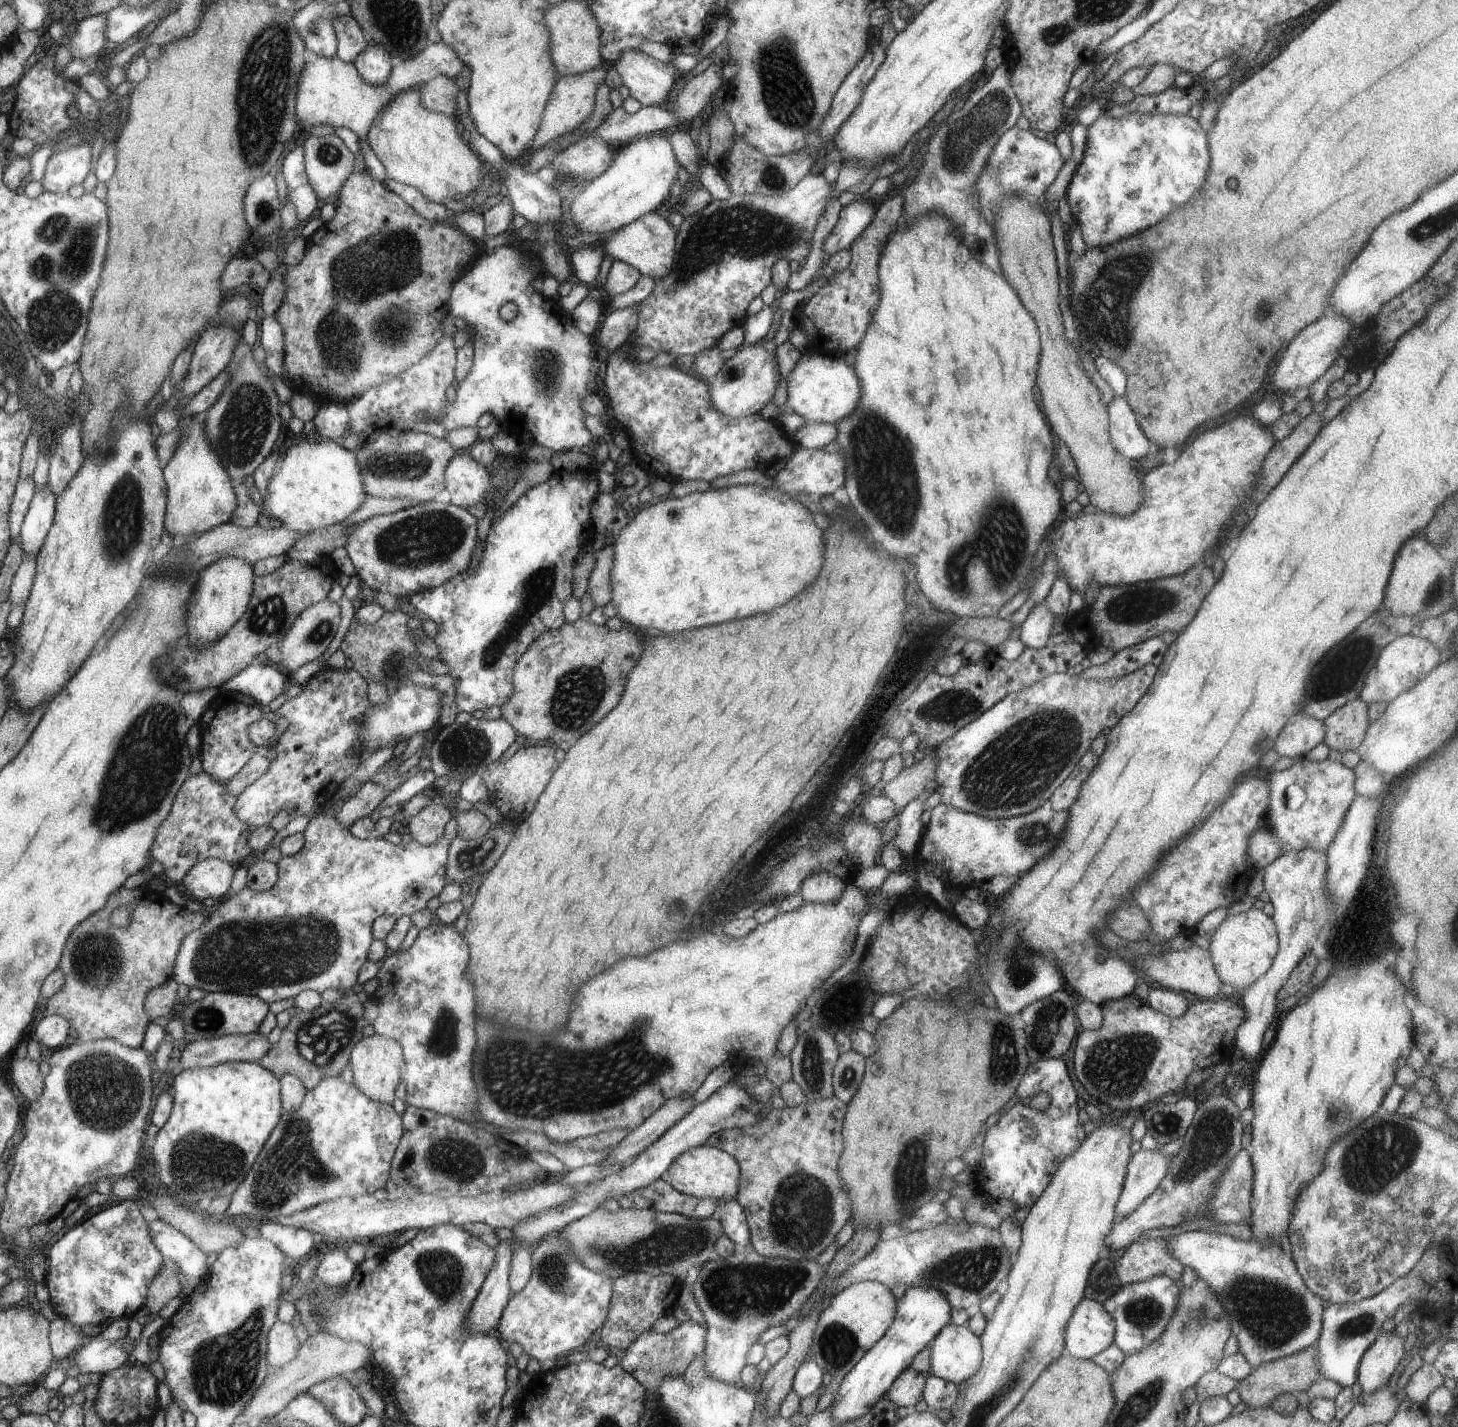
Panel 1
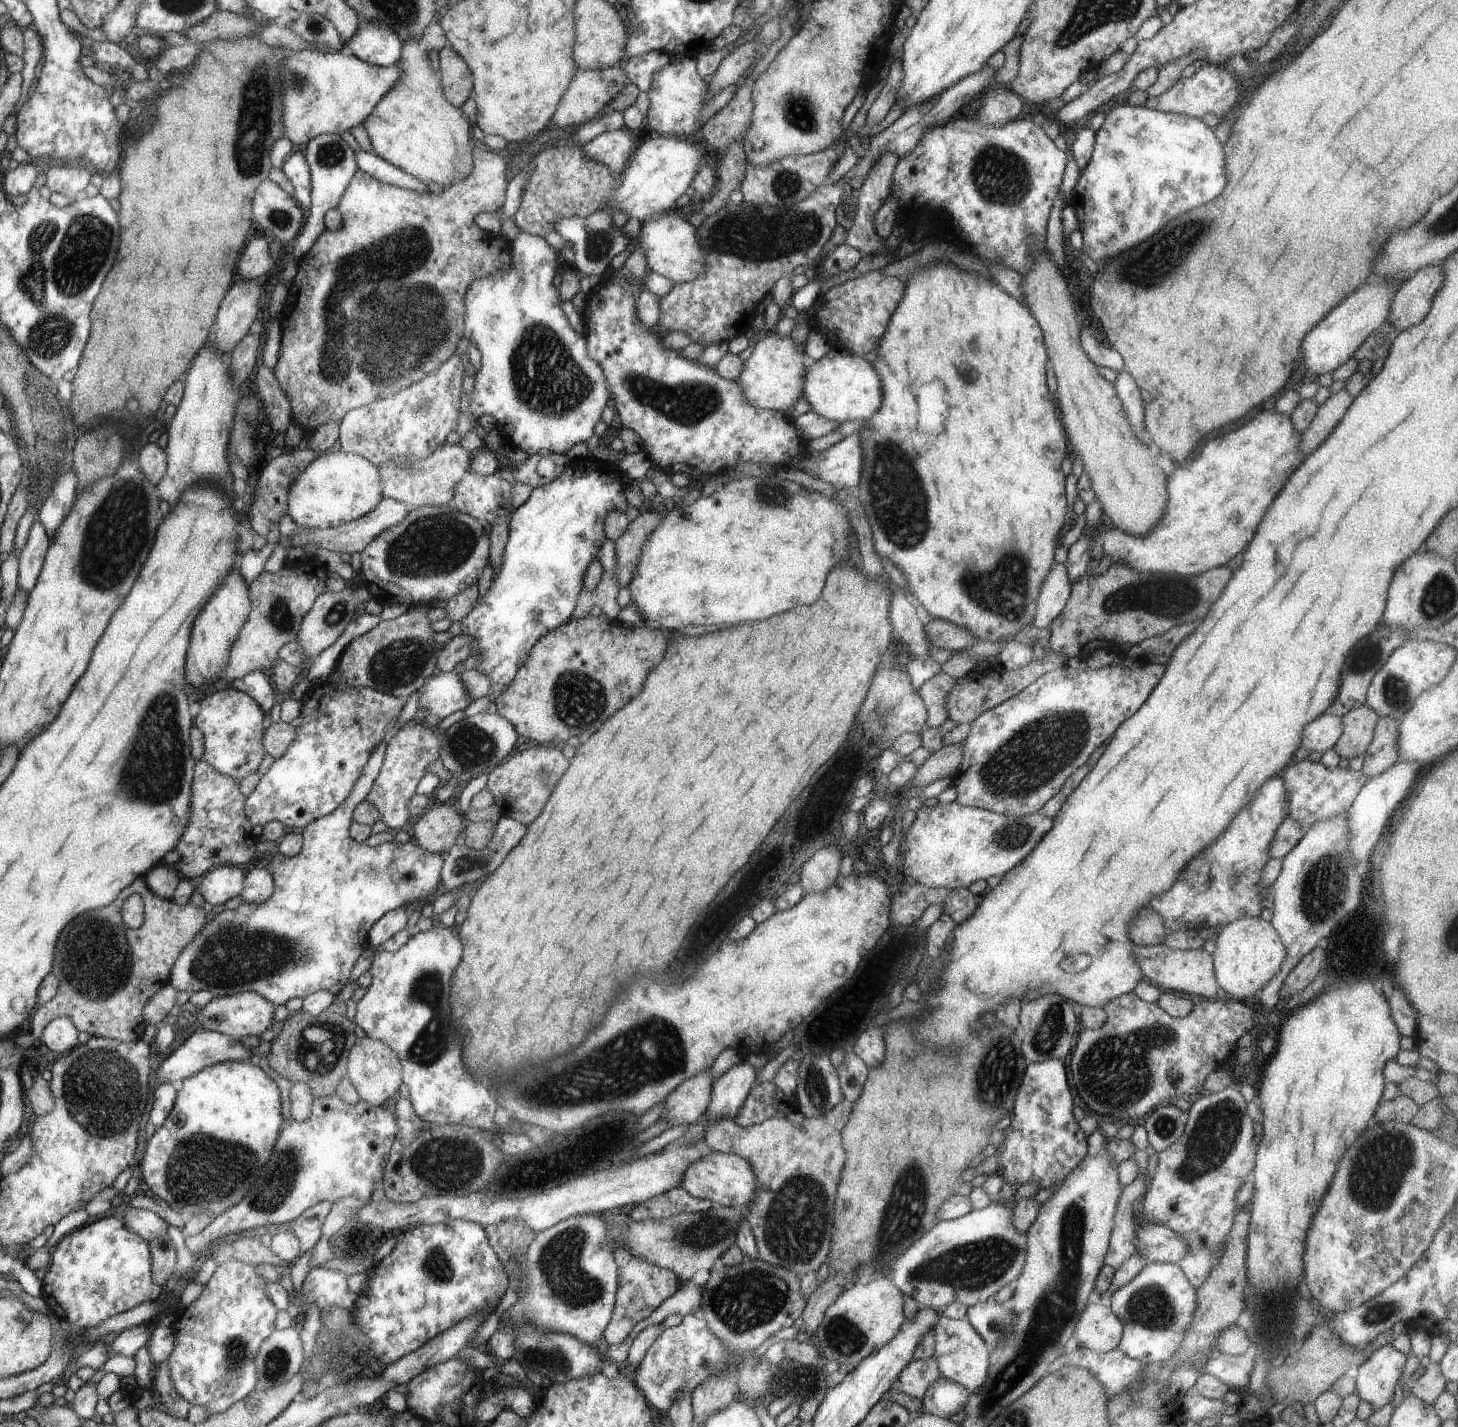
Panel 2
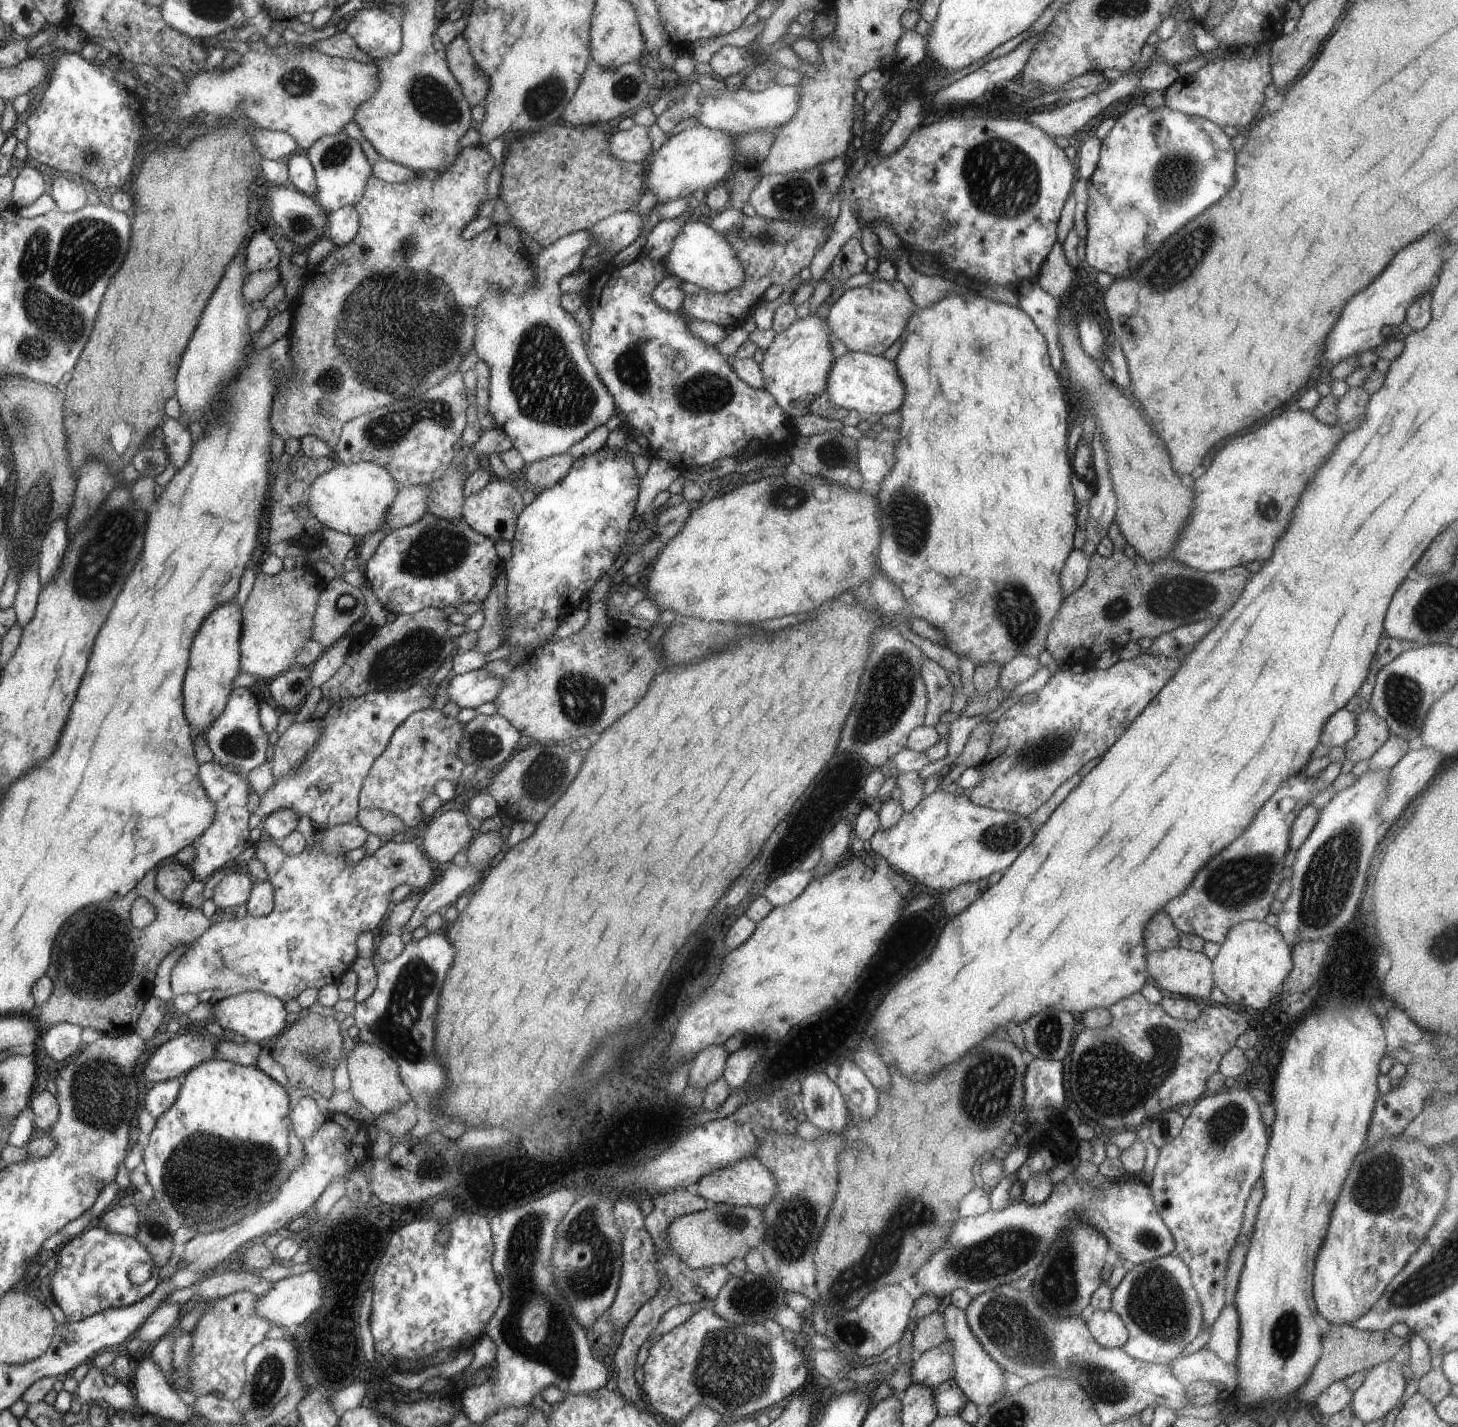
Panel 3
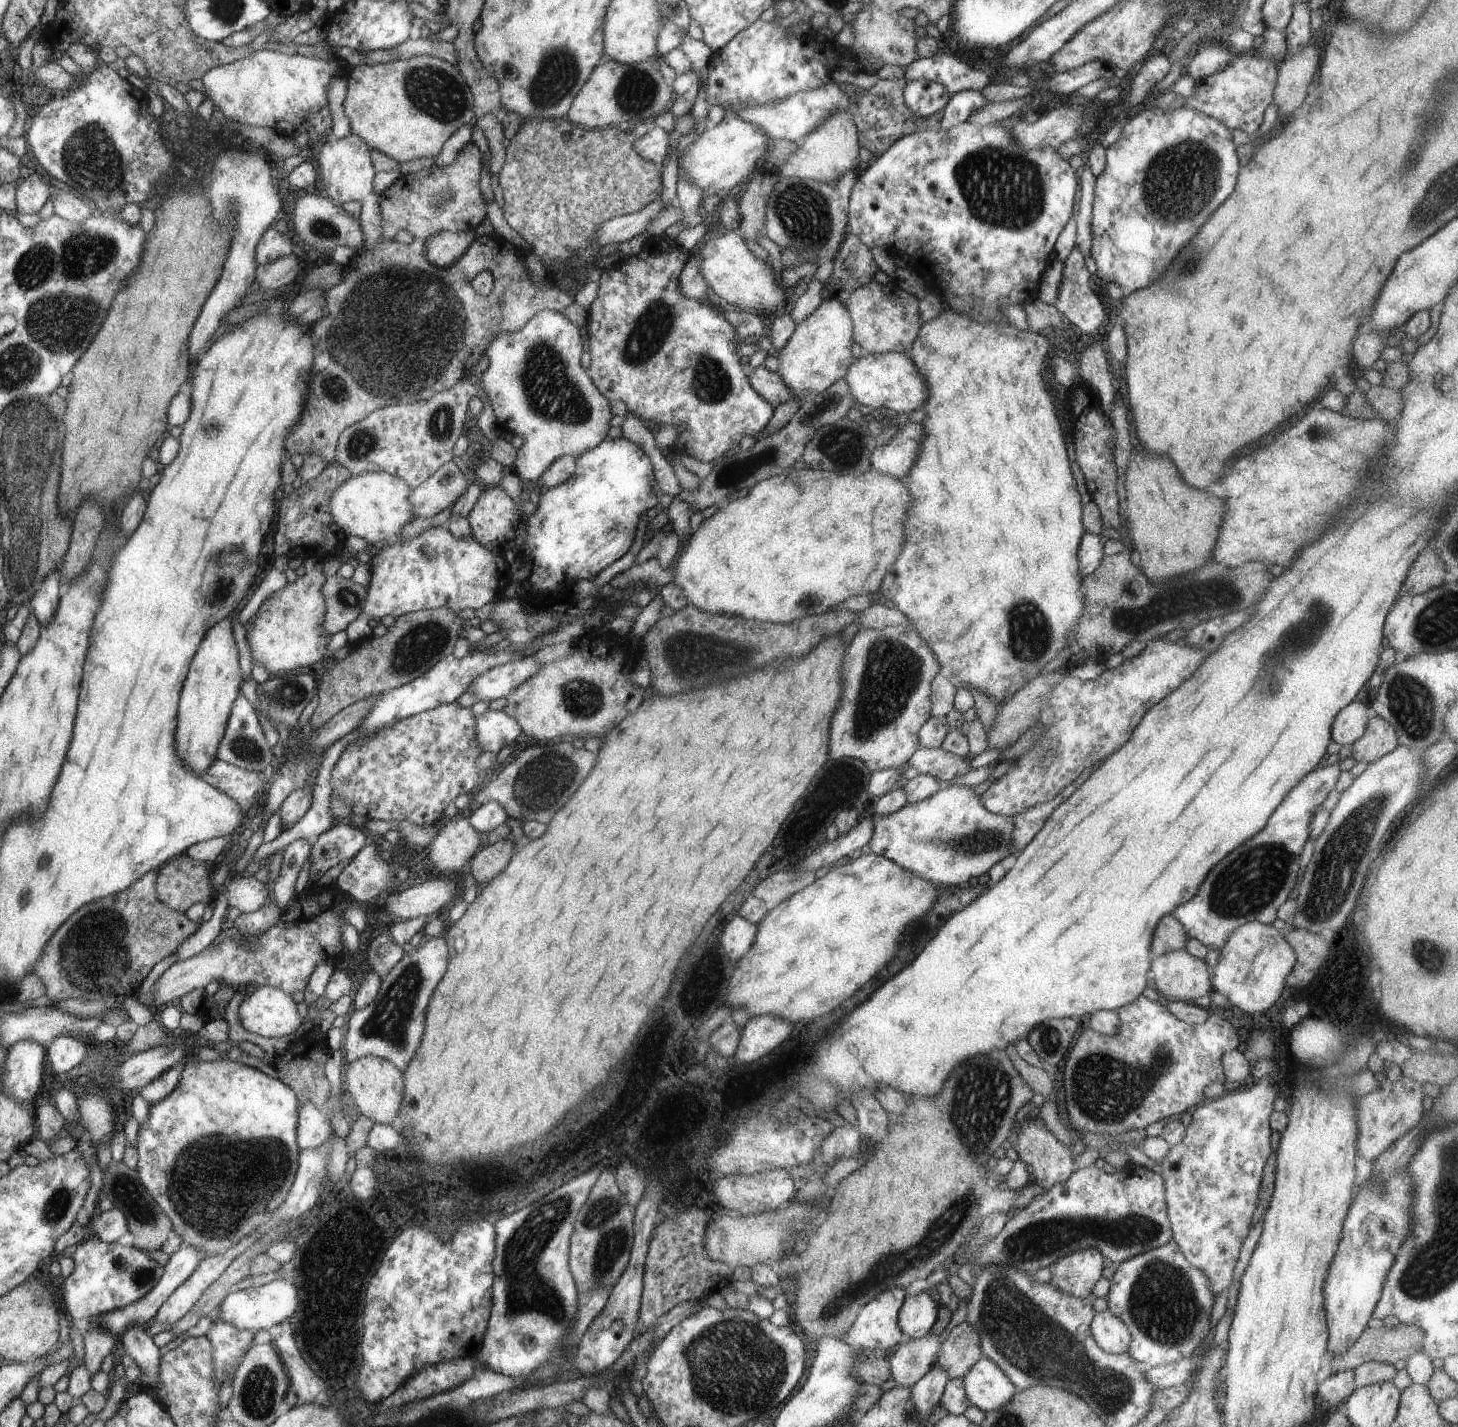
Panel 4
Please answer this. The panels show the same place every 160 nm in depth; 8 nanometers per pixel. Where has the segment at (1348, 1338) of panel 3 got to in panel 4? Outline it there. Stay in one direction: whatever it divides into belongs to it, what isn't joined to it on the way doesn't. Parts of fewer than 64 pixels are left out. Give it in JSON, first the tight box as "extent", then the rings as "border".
{"extent":[1330,1322,1424,1374],"border":[[[1372,1322],[1367,1326],[1360,1338],[1358,1338],[1358,1341],[1352,1344],[1351,1348],[1348,1348],[1348,1350],[1346,1350],[1344,1354],[1340,1354],[1340,1356],[1334,1356],[1330,1361],[1332,1374],[1346,1370],[1355,1370],[1362,1364],[1370,1361],[1395,1365],[1399,1360],[1406,1360],[1406,1358],[1413,1356],[1416,1352],[1423,1351],[1424,1343],[1424,1332],[1422,1332],[1422,1328],[1418,1328],[1418,1326],[1399,1323],[1389,1328],[1388,1326]]]}

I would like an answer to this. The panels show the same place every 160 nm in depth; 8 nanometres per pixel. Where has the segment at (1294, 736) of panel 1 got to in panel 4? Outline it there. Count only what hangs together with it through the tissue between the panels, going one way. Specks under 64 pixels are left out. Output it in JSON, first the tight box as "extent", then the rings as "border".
{"extent":[1332,701,1372,745],"border":[[[1353,701],[1336,714],[1332,722],[1332,740],[1341,745],[1354,745],[1366,733],[1366,724],[1372,714],[1368,704]]]}

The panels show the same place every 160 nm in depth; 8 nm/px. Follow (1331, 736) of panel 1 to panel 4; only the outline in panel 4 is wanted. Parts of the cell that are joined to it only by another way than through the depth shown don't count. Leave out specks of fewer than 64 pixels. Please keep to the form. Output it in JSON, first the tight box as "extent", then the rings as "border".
{"extent":[1351,714,1398,765],"border":[[[1372,714],[1366,733],[1354,742],[1351,758],[1356,762],[1370,765],[1382,756],[1393,752],[1398,746],[1396,730],[1384,718]]]}

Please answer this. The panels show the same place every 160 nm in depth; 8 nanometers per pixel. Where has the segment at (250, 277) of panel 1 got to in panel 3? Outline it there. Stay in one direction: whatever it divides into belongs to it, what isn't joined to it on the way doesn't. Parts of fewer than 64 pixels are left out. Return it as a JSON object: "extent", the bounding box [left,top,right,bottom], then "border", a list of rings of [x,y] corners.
{"extent":[246,232,280,272],"border":[[[256,232],[246,246],[246,268],[252,272],[272,270],[280,264],[280,250],[272,238]]]}

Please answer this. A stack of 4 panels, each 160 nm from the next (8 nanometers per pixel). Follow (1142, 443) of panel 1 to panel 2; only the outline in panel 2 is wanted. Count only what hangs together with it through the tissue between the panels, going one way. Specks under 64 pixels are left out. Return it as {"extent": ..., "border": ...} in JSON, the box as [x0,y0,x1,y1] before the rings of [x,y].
{"extent":[1113,372,1152,445],"border":[[[1119,372],[1116,381],[1113,382],[1114,388],[1118,393],[1118,398],[1126,409],[1128,420],[1131,422],[1132,430],[1141,441],[1147,445],[1152,444],[1152,437],[1145,425],[1145,404],[1134,378],[1126,372]]]}

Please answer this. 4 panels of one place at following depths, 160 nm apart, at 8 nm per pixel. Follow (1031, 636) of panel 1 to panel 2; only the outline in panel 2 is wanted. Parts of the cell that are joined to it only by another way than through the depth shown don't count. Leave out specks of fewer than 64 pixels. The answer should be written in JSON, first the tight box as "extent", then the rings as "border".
{"extent":[1033,563,1074,630],"border":[[[1054,563],[1042,585],[1038,600],[1033,630],[1046,628],[1062,612],[1074,588],[1066,565]]]}

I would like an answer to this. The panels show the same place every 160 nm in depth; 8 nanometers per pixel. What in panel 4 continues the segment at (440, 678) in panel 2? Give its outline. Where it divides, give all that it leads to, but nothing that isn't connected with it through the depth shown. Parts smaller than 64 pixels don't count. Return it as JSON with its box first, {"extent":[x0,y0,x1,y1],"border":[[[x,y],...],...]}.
{"extent":[468,655,541,703],"border":[[[530,655],[482,672],[470,682],[468,690],[473,691],[478,701],[491,703],[499,698],[507,698],[522,682],[529,681],[540,670],[541,664],[532,657]]]}

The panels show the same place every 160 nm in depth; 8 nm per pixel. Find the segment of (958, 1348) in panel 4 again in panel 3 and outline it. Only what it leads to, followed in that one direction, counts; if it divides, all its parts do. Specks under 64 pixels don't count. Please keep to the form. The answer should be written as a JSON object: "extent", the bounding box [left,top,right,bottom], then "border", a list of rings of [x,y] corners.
{"extent":[910,1340,954,1389],"border":[[[946,1340],[937,1348],[916,1355],[910,1368],[912,1384],[934,1389],[942,1382],[953,1379],[952,1352],[954,1352],[954,1346],[952,1342]]]}

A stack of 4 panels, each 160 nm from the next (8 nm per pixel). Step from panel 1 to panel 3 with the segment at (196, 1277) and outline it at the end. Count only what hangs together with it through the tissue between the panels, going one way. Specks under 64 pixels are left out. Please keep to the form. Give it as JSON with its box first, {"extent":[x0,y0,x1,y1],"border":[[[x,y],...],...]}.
{"extent":[100,1201,142,1237],"border":[[[119,1201],[114,1203],[112,1210],[108,1210],[100,1218],[100,1227],[108,1230],[110,1234],[136,1237],[138,1228],[142,1226],[140,1212],[135,1206],[123,1206]]]}

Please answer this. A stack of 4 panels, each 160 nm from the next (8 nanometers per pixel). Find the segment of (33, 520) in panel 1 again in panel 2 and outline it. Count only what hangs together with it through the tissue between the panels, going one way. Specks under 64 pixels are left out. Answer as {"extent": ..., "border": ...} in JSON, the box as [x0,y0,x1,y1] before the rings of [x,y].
{"extent":[17,520,51,598],"border":[[[36,520],[30,529],[27,544],[19,555],[17,588],[26,598],[36,586],[50,545],[51,540],[48,538],[42,523]]]}

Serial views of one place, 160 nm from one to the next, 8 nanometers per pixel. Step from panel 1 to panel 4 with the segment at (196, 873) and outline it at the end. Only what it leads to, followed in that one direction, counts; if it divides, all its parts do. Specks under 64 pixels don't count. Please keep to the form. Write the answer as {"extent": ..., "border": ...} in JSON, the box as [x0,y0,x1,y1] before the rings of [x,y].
{"extent":[216,875,270,914],"border":[[[230,875],[224,886],[218,888],[216,894],[225,888],[228,907],[235,907],[242,914],[254,912],[254,910],[262,908],[270,900],[268,888],[252,876],[235,878]]]}

